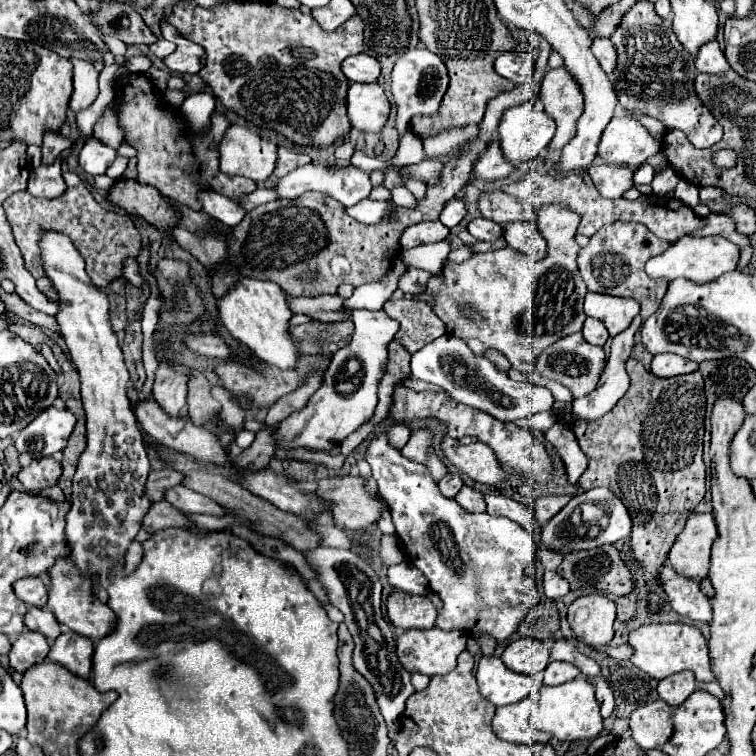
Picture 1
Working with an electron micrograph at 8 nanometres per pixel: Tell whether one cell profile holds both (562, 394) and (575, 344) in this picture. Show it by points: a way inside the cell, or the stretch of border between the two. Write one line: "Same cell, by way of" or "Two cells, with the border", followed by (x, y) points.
Two cells, with the border (535, 372), (560, 382), (571, 390), (576, 399)

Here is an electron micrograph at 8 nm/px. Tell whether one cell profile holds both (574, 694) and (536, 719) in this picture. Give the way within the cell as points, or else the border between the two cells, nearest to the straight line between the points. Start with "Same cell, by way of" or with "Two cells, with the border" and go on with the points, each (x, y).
Same cell, by way of (555, 712)

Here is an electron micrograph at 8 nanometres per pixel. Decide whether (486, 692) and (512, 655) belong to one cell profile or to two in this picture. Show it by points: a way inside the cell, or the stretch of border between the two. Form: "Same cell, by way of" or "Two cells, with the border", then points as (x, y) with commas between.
Two cells, with the border (501, 660), (511, 670), (513, 670), (513, 672), (518, 672), (519, 674), (526, 675)

